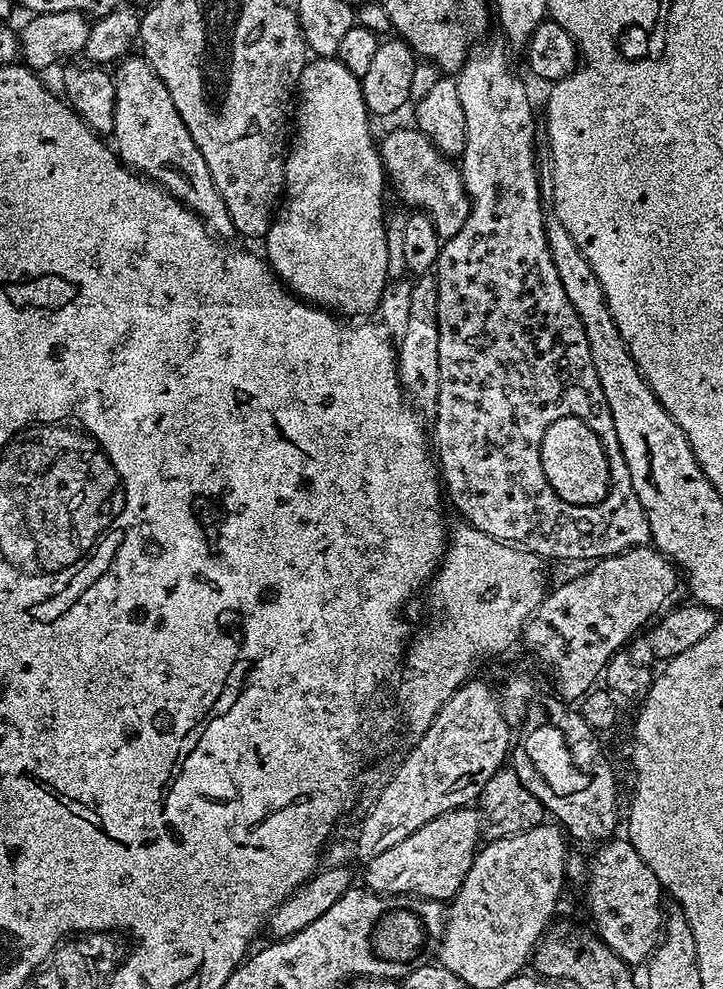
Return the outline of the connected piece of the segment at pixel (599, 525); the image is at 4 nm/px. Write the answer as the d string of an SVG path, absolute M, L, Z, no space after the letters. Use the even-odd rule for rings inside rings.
M481 42L469 51L464 65L455 77L458 99L462 101L462 110L466 113L466 146L463 156L459 157L458 167L472 208L468 211L466 222L458 230L458 234L454 234L452 238L441 243L434 269L438 286L438 374L440 375L440 389L434 413L434 419L436 419L434 459L438 465L438 475L442 481L443 491L447 499L449 496L453 506L460 511L459 519L463 523L474 525L478 530L482 530L482 534L490 534L490 538L501 540L503 544L514 544L517 548L525 548L527 552L532 552L548 562L551 560L595 562L603 560L605 556L625 552L627 548L647 545L650 540L648 513L642 510L634 494L634 486L630 482L630 470L626 466L618 442L618 434L614 430L614 418L610 414L606 394L598 382L594 362L590 358L590 346L586 342L584 327L582 322L578 322L578 314L574 314L574 306L570 306L566 298L566 290L562 290L558 270L554 270L554 258L550 258L550 246L546 242L546 230L544 229L546 204L545 201L544 204L540 201L542 176L536 173L536 116L532 113L528 92L524 89L523 82L512 73L512 68L508 65L507 54L509 53L505 45L488 43ZM558 418L581 419L598 436L599 445L605 451L606 465L609 467L608 492L596 505L572 505L560 498L547 481L546 473L542 468L542 442L545 441L547 427L553 425Z

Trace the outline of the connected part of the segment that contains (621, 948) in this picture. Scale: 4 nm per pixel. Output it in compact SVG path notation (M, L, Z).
M627 838L606 840L593 852L596 853L589 858L585 868L582 857L574 854L567 857L567 879L571 883L573 880L576 884L584 880L584 900L588 903L588 912L592 915L593 922L596 923L595 935L599 936L603 944L614 950L614 954L618 954L618 958L622 958L622 962L626 962L629 966L647 965L648 959L652 957L652 951L660 944L666 915L665 905L660 905L662 889L658 878L654 878L654 870L650 870L650 866L642 862L638 850L634 850L634 846Z

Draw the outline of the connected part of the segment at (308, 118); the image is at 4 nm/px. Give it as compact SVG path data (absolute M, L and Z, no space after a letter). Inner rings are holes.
M312 58L305 64L300 75L298 99L294 104L294 135L291 137L290 147L287 149L284 161L282 203L269 226L267 236L262 240L262 245L265 248L263 251L266 253L268 264L292 295L299 296L301 300L306 300L309 304L315 304L317 308L323 308L344 318L364 318L367 317L364 316L367 312L375 313L379 309L380 296L383 294L384 287L390 280L386 270L386 230L384 229L386 177L384 163L380 161L380 149L374 136L372 140L371 122L373 123L373 121L370 119L366 102L362 98L360 81L361 77L353 74L338 58Z

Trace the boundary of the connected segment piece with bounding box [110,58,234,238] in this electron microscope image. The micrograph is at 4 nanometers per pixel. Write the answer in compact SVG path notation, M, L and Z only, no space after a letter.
M124 58L119 61L115 69L114 79L116 82L116 105L114 106L114 126L112 127L111 139L116 139L114 151L120 157L123 164L131 166L142 176L147 176L155 184L168 191L176 200L183 202L190 211L196 213L208 231L217 238L232 236L234 229L228 216L226 203L222 200L222 194L214 186L214 178L210 178L210 166L206 166L206 158L202 158L202 150L190 138L190 130L186 130L186 122L182 122L182 114L178 114L178 106L174 106L174 98L170 98L170 90L158 78L158 74L149 66L143 58Z

